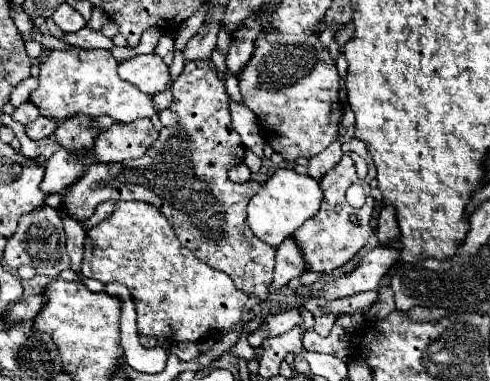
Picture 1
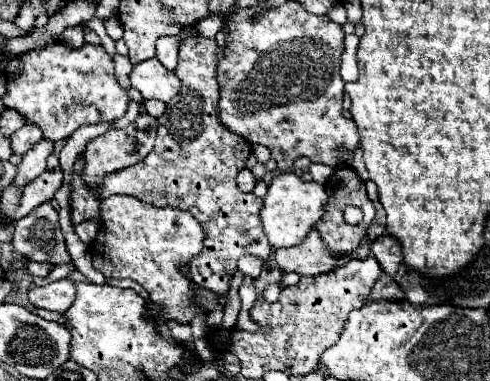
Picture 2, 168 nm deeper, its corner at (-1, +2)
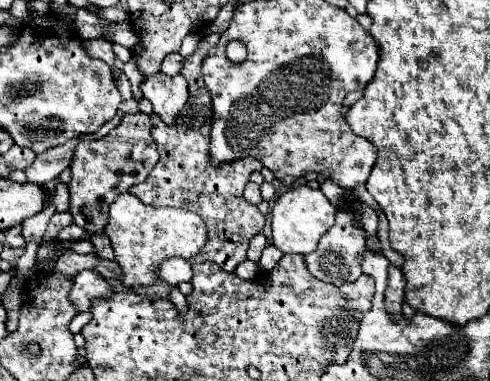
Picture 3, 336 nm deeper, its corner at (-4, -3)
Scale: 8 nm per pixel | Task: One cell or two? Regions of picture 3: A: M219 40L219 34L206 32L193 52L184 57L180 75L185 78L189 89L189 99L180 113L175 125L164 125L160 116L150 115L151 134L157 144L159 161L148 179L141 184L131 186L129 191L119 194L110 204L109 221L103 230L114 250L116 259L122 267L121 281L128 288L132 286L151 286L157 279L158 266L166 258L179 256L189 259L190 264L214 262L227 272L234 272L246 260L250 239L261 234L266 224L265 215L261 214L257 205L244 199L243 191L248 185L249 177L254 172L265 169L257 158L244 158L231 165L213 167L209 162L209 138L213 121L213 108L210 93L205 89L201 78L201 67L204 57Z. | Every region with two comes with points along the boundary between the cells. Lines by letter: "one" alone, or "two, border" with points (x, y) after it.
A: two, border (128, 191), (148, 205), (183, 207), (201, 218), (206, 228), (206, 240), (189, 259)

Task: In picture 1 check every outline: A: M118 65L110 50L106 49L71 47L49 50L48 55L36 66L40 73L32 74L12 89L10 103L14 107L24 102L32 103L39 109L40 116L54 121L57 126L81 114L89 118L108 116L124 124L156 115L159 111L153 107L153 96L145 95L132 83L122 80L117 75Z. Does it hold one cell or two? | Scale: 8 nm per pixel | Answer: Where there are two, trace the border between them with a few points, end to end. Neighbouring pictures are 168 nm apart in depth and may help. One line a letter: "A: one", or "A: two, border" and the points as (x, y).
A: two, border (35, 73), (37, 85), (29, 94), (28, 101)

